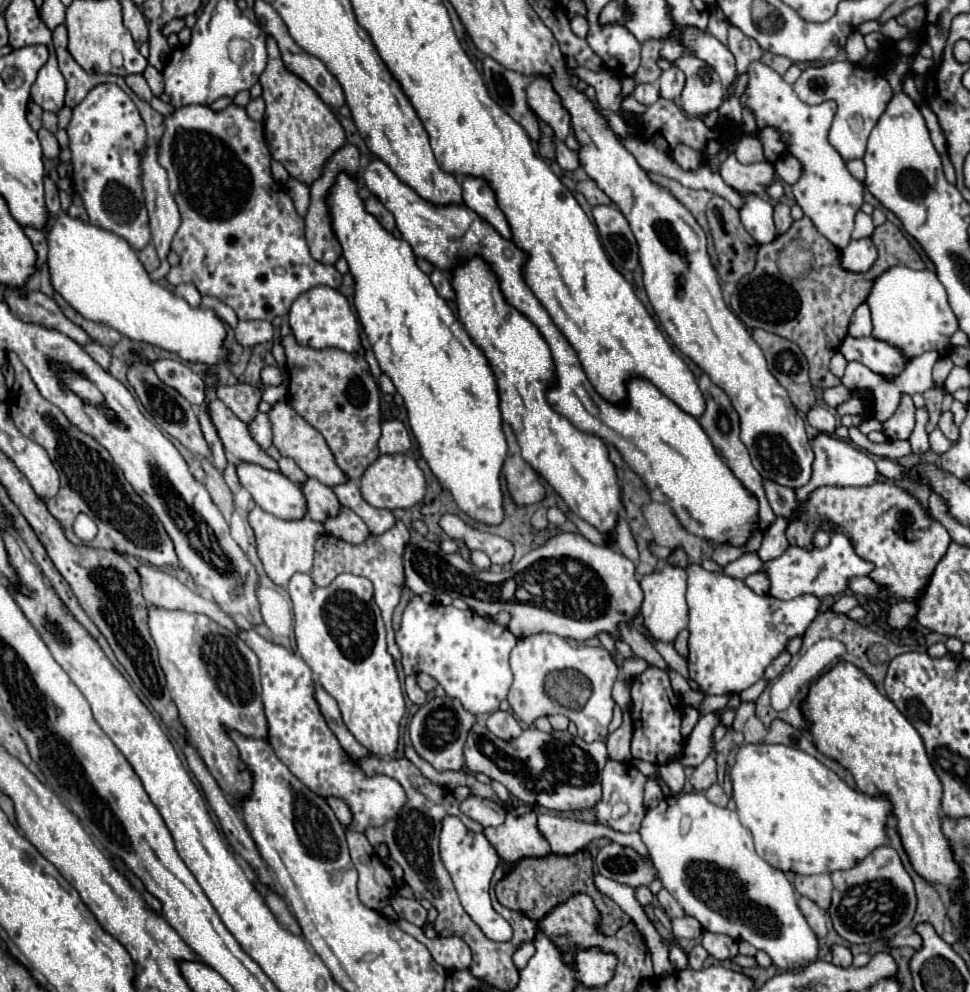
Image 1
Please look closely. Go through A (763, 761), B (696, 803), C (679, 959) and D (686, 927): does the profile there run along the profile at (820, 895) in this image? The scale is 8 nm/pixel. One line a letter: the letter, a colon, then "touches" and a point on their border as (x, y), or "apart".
A: touches (811, 874)
B: touches (793, 887)
C: apart
D: apart

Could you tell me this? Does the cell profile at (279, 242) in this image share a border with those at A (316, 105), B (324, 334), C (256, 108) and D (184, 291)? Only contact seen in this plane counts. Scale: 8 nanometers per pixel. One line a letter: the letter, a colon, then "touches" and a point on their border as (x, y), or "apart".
A: touches (265, 141)
B: touches (308, 290)
C: touches (251, 117)
D: touches (192, 283)

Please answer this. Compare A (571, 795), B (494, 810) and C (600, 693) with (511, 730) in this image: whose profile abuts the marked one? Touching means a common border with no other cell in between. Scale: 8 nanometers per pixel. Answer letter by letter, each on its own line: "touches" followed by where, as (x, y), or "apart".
A: touches (499, 737)
B: apart
C: touches (516, 718)

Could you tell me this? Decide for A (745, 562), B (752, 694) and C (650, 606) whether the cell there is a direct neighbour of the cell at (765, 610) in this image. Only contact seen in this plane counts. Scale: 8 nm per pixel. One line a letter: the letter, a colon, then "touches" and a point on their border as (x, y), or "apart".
A: touches (733, 575)
B: touches (751, 685)
C: touches (685, 597)

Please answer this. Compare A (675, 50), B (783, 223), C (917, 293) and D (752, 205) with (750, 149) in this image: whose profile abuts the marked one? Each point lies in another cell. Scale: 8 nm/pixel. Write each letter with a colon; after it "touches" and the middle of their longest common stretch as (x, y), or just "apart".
A: apart
B: apart
C: apart
D: apart

